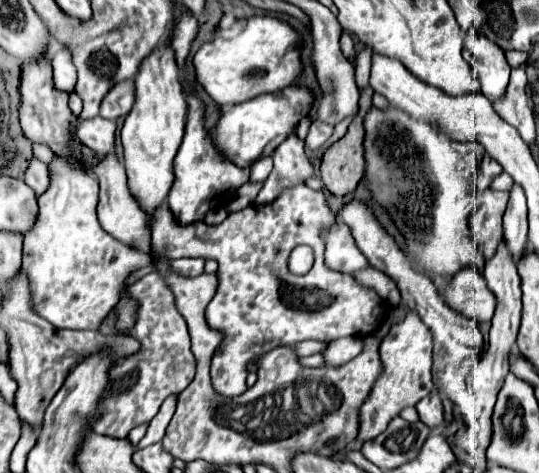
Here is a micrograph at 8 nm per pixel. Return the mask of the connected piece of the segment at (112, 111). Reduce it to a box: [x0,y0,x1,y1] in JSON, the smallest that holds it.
[100,80,134,120]

